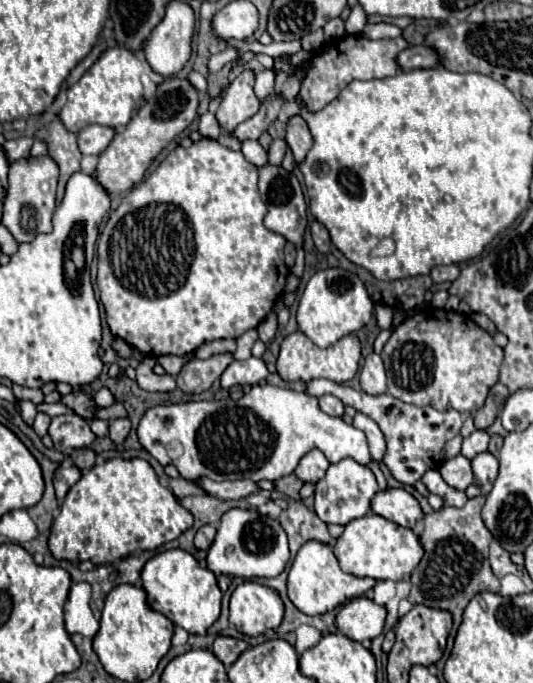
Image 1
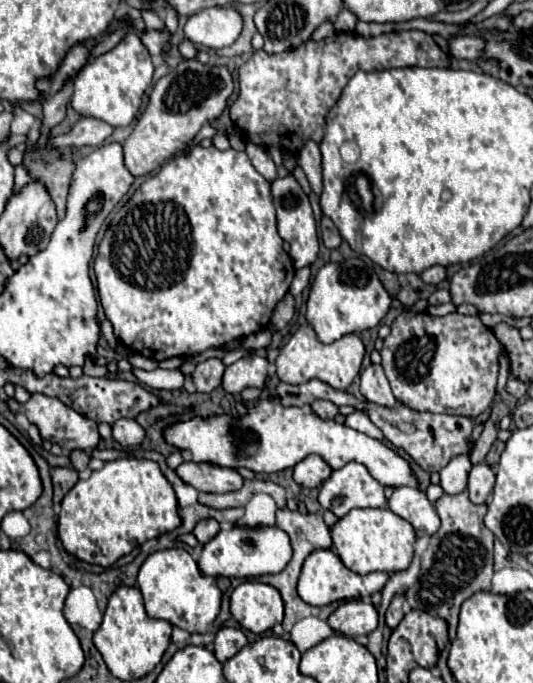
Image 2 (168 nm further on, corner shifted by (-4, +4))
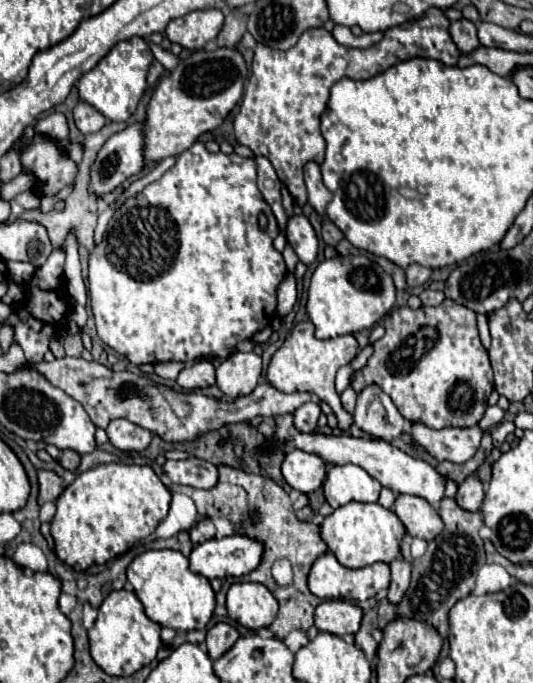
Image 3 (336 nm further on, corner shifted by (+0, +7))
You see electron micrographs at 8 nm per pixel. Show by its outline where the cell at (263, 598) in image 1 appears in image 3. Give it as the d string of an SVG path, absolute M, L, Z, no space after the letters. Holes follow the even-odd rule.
M233 583L227 593L229 617L247 627L269 627L277 617L277 601L261 583Z

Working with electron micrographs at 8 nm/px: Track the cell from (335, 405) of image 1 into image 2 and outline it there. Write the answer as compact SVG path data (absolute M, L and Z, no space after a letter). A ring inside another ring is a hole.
M327 400L313 402L311 408L313 408L321 418L329 418L329 420L333 420L333 418L339 414L339 408L337 408L333 402L327 402Z

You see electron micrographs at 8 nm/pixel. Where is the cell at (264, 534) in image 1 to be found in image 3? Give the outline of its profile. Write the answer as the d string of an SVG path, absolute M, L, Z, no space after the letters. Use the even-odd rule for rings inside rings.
M231 535L195 545L189 555L189 567L207 579L241 577L259 565L261 555L261 543L255 543L243 535Z

